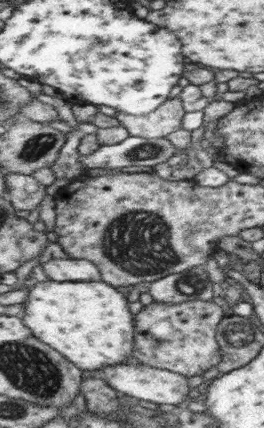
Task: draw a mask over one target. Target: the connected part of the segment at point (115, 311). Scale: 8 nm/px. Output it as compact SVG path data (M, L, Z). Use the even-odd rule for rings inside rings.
M46 279L36 283L32 289L30 289L25 302L22 303L24 308L24 314L21 318L24 321L26 327L30 328L32 335L41 340L42 343L50 346L54 351L65 356L66 360L69 360L72 364L76 364L78 368L86 371L102 370L109 366L123 365L126 362L126 357L133 355L134 351L134 334L136 333L136 320L134 319L134 311L130 311L130 295L126 295L127 289L119 290L118 287L111 287L109 283L104 283L101 279L98 281L77 281L77 282L62 282L52 281Z

